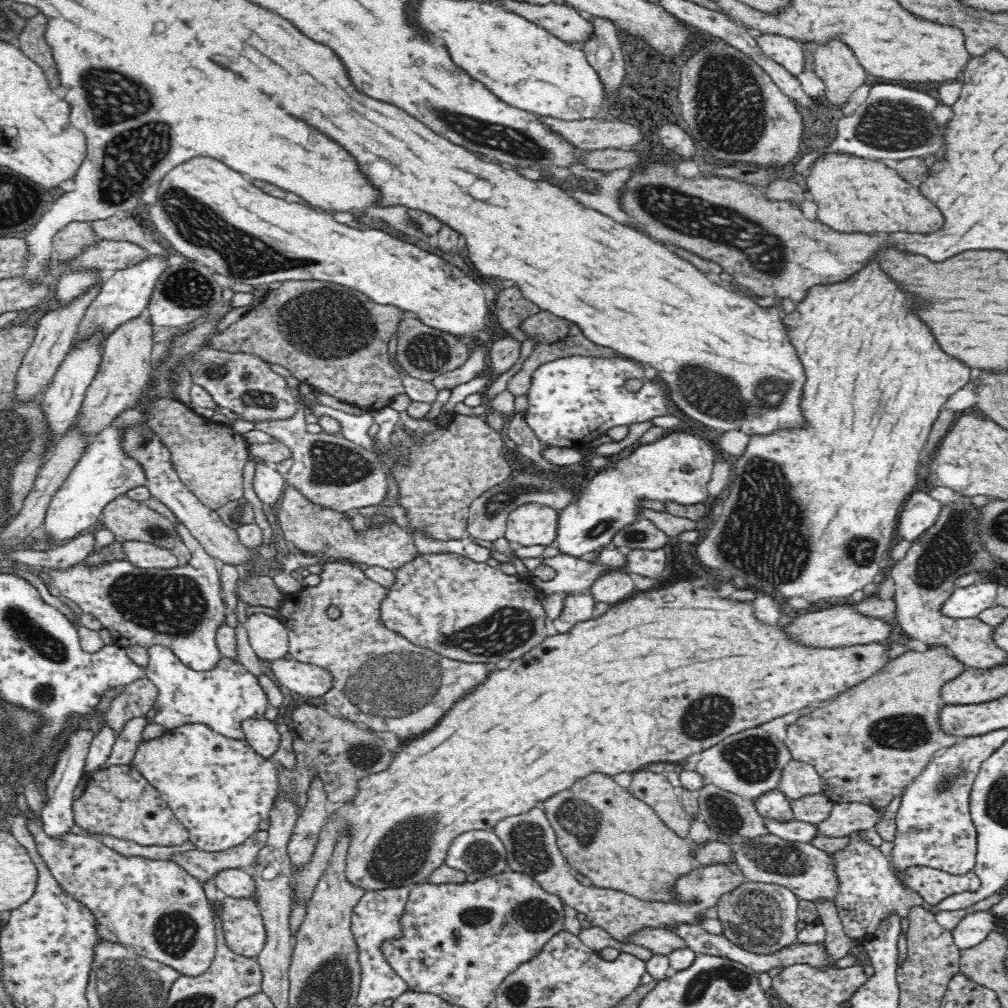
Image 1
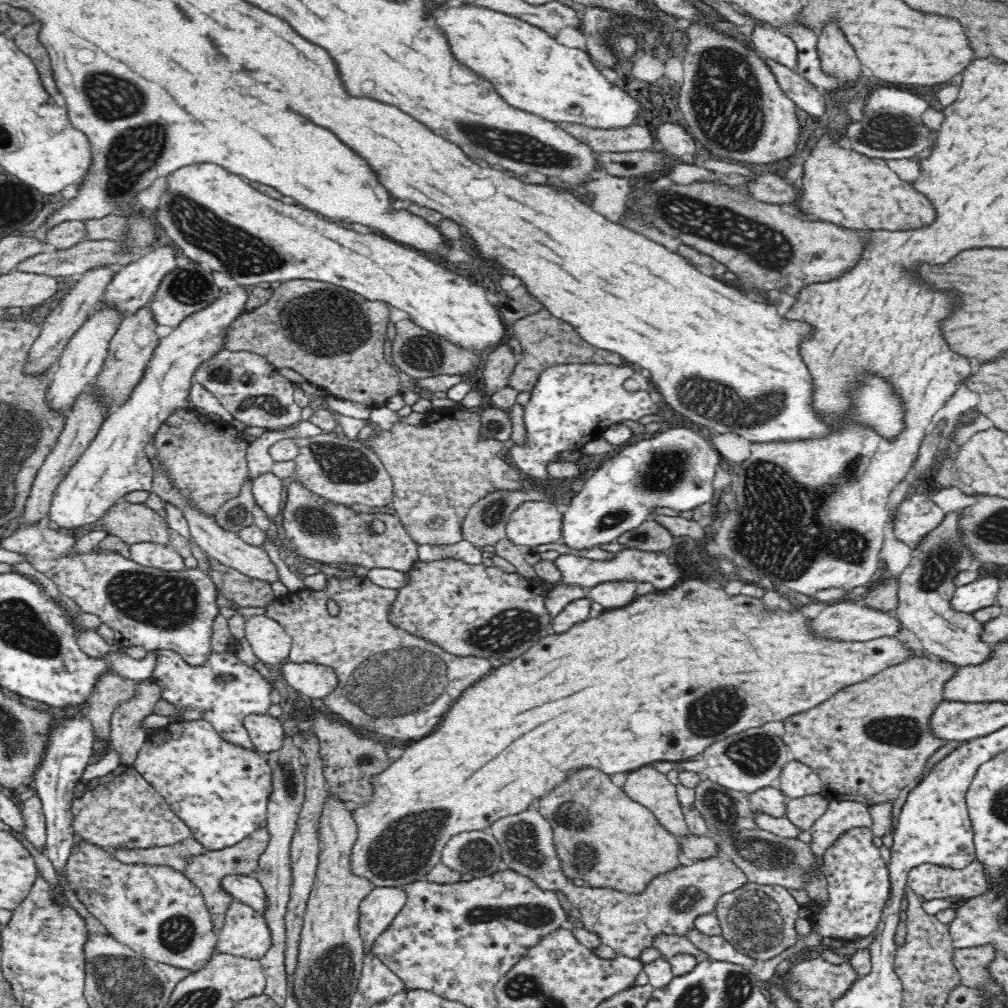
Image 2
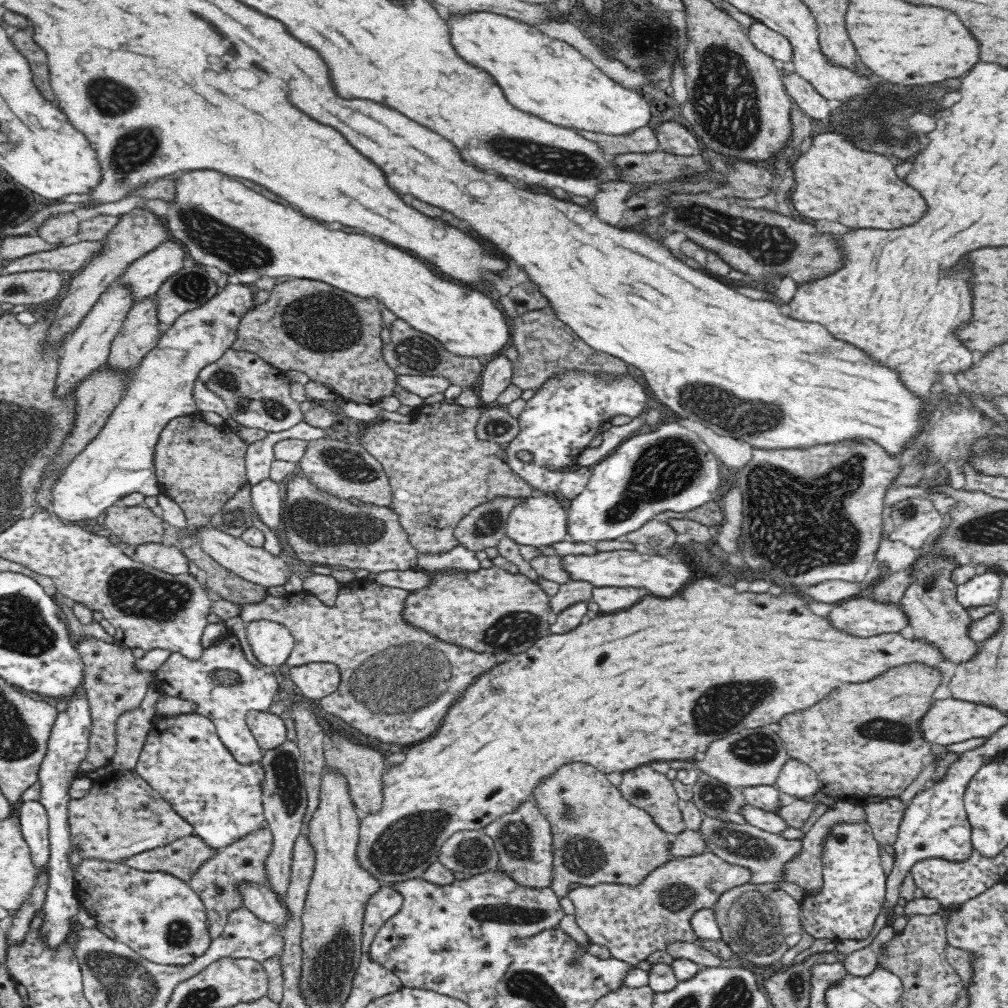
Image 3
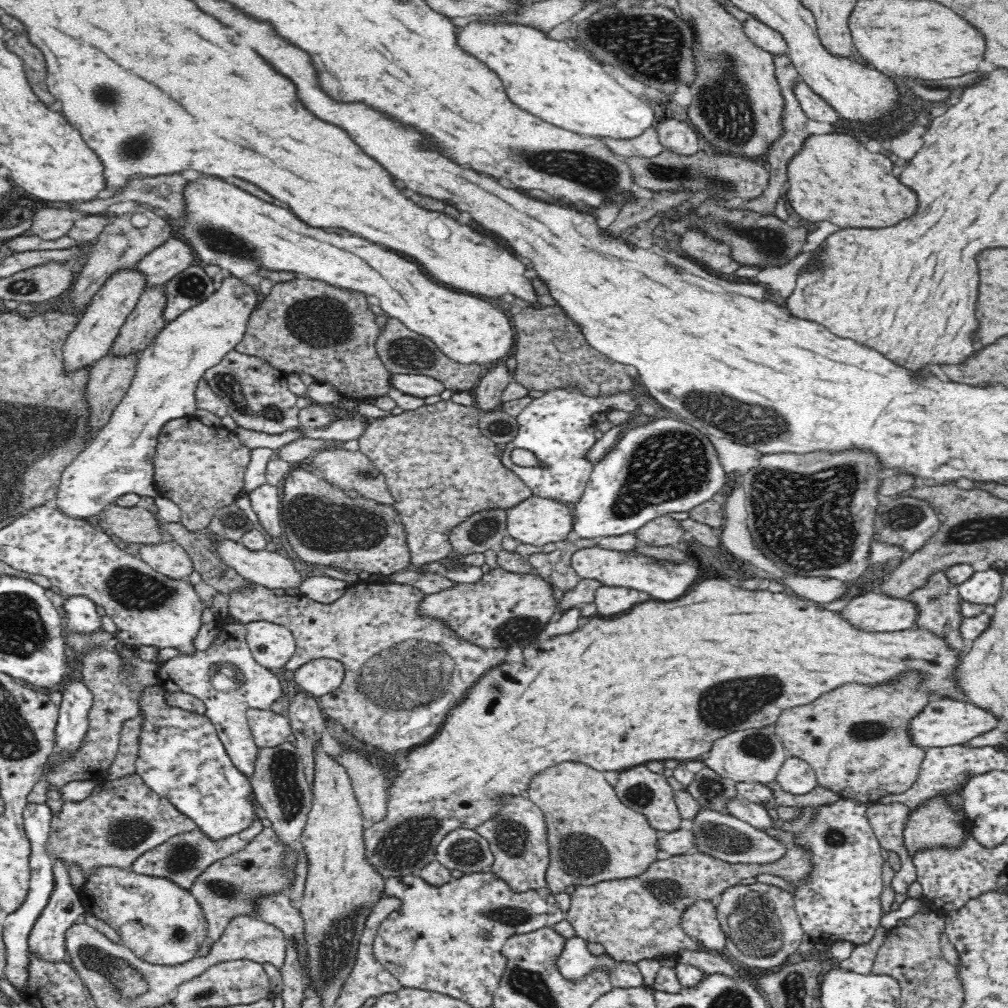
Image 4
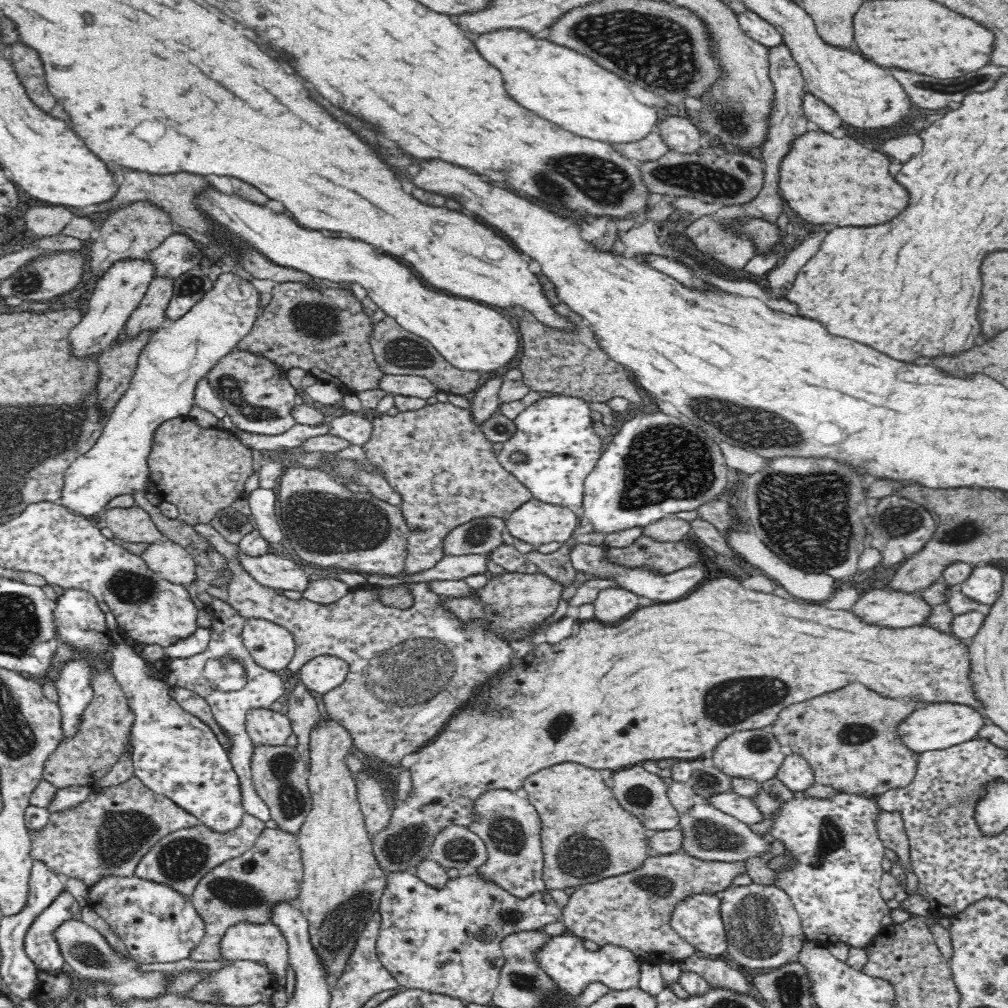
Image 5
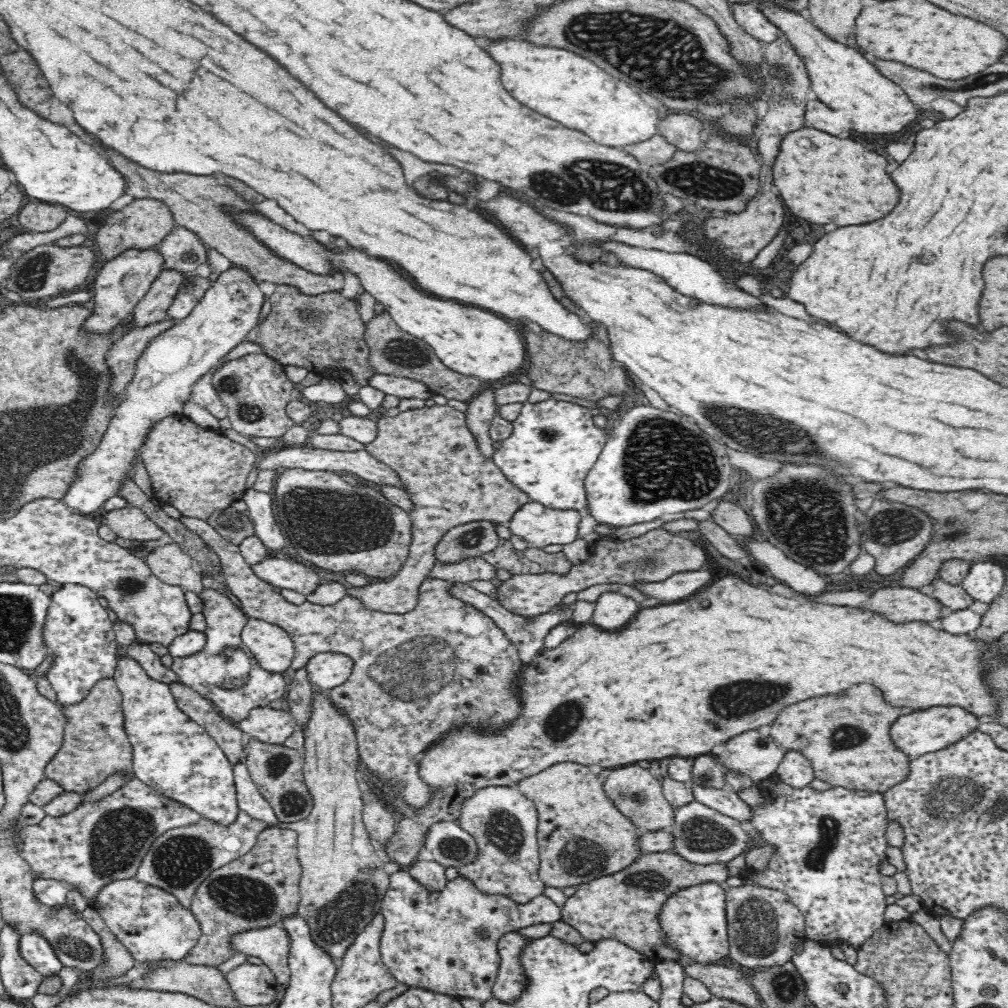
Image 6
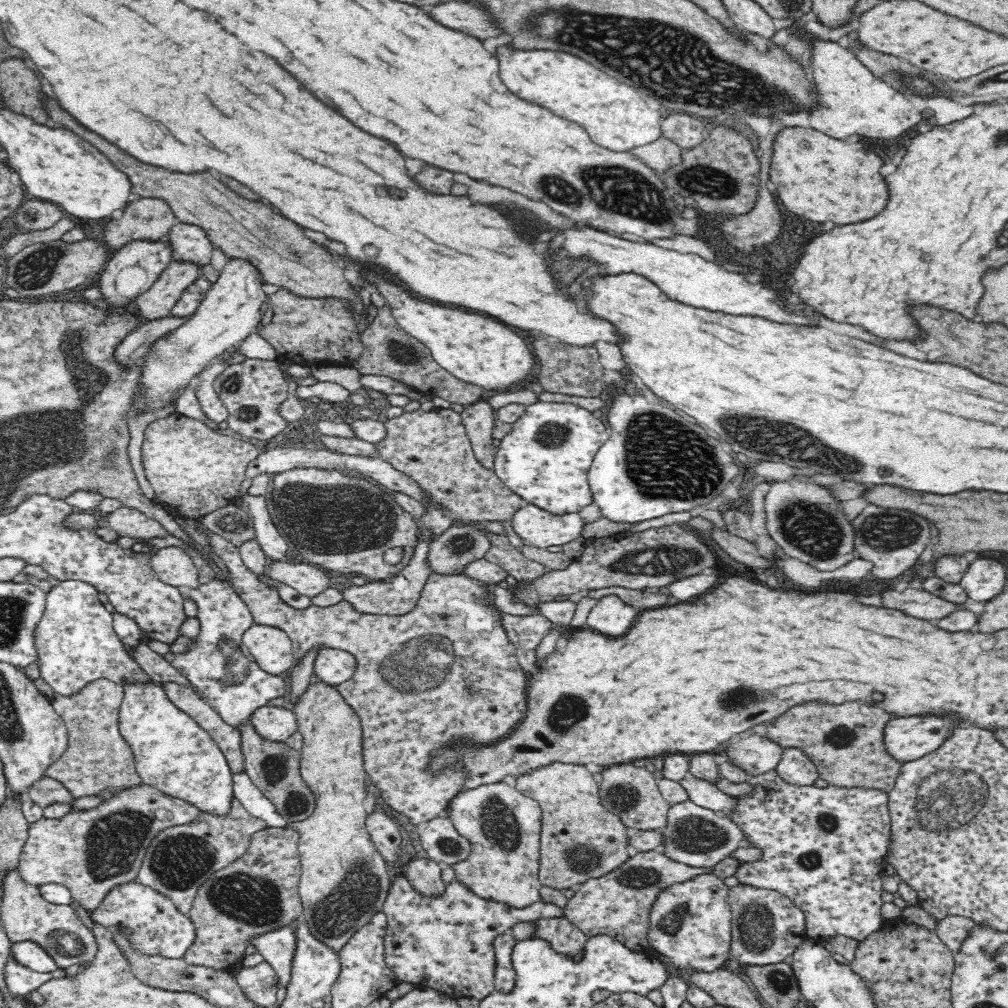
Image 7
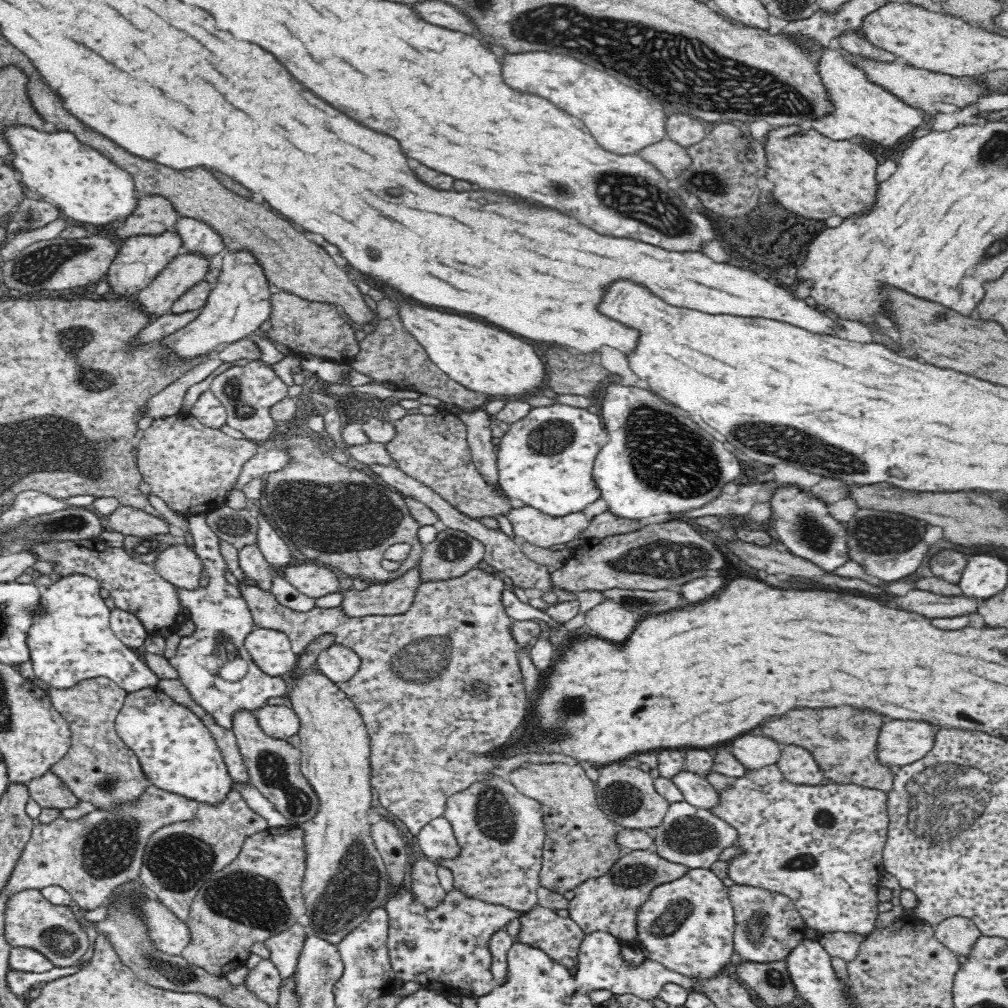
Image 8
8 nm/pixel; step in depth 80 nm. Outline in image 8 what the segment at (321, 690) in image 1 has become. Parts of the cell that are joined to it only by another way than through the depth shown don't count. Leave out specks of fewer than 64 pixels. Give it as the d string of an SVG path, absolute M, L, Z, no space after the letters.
M334 643L317 657L314 666L329 680L339 684L352 678L361 664L362 659L356 652L344 645Z

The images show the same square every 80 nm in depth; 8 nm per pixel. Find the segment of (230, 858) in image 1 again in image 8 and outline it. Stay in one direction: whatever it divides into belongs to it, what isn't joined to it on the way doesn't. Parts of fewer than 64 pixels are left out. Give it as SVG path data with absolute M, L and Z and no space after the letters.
M291 824L269 826L266 830L249 836L242 844L238 856L226 868L215 872L194 896L189 917L185 921L190 931L190 942L181 952L182 958L204 969L209 975L226 976L236 967L246 964L252 954L250 948L253 944L266 942L272 935L294 926L307 910L302 892L307 857L304 837L305 832L299 826Z

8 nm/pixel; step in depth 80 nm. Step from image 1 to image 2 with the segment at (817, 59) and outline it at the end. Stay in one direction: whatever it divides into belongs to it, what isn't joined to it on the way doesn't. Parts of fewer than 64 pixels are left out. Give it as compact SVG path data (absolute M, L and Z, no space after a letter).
M835 18L826 20L822 28L817 44L822 70L839 78L841 86L848 88L860 76L862 71L860 60L856 58L854 48L848 43Z

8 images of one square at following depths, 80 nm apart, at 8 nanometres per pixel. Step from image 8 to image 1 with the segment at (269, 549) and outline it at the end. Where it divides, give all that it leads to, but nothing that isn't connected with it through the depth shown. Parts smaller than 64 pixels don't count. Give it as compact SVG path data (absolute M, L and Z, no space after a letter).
M267 462L256 464L253 489L257 497L274 509L284 492L285 477Z

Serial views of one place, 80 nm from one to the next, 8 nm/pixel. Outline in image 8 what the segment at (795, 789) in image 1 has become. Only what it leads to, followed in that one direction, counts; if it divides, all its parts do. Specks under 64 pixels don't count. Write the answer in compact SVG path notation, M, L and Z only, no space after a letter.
M784 745L777 765L794 785L819 785L825 776L812 753L801 746Z

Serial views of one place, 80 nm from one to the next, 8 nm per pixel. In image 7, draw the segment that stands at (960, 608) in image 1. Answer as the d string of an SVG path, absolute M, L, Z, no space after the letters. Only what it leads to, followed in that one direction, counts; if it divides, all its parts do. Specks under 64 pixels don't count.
M978 558L968 565L964 573L959 586L976 602L992 600L1007 584L1007 568L998 560Z

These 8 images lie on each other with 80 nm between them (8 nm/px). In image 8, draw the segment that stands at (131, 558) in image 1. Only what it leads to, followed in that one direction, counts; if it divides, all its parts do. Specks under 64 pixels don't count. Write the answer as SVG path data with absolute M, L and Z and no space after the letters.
M176 544L166 548L152 565L164 581L185 590L198 590L205 571L194 546L188 544Z

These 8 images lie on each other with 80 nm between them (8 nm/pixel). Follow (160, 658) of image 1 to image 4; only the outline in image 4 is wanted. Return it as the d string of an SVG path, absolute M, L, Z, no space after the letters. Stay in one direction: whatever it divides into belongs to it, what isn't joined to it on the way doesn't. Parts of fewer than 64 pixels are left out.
M231 614L216 620L218 632L213 644L205 652L180 654L164 664L159 664L160 684L172 690L193 694L205 704L205 715L212 721L225 746L232 764L240 773L250 778L253 774L259 746L256 746L249 724L247 710L268 710L282 696L283 685L277 671L260 665L251 656L246 639L245 624Z

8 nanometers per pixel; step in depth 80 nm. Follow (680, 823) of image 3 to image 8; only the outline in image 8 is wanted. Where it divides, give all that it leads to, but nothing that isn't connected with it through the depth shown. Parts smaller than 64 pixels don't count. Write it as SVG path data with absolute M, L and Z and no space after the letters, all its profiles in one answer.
M621 762L599 767L600 776L595 783L595 795L600 810L620 827L627 829L650 829L660 826L666 816L669 803L656 792L650 773L638 767L622 765Z

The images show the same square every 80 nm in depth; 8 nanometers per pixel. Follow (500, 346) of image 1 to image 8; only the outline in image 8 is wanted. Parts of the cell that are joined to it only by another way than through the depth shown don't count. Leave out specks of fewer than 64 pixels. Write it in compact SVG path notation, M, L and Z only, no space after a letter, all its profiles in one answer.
M480 408L463 411L459 418L466 425L467 441L478 473L494 491L504 494L499 484L496 446L492 444L493 434L490 428L492 417L484 408Z

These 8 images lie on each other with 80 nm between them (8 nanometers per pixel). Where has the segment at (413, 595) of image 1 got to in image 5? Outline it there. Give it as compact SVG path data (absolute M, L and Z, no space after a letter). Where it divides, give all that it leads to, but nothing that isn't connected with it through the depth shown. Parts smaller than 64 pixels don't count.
M538 571L532 573L506 572L492 578L482 590L476 590L476 593L478 593L478 598L446 598L447 602L444 605L464 622L474 620L474 618L489 622L491 630L504 640L510 641L516 638L526 638L550 614L554 614L563 594L563 585Z

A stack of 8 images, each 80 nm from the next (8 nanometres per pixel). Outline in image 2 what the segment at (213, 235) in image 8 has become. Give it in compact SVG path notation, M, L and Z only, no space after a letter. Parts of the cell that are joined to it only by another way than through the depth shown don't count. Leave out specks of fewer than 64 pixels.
M169 245L155 246L138 255L136 259L123 266L112 277L112 280L106 287L105 293L101 296L100 303L107 302L107 304L110 304L111 302L116 308L119 308L122 316L136 312L140 306L146 306L152 300L151 298L156 294L162 279L176 267L178 267L176 248Z

